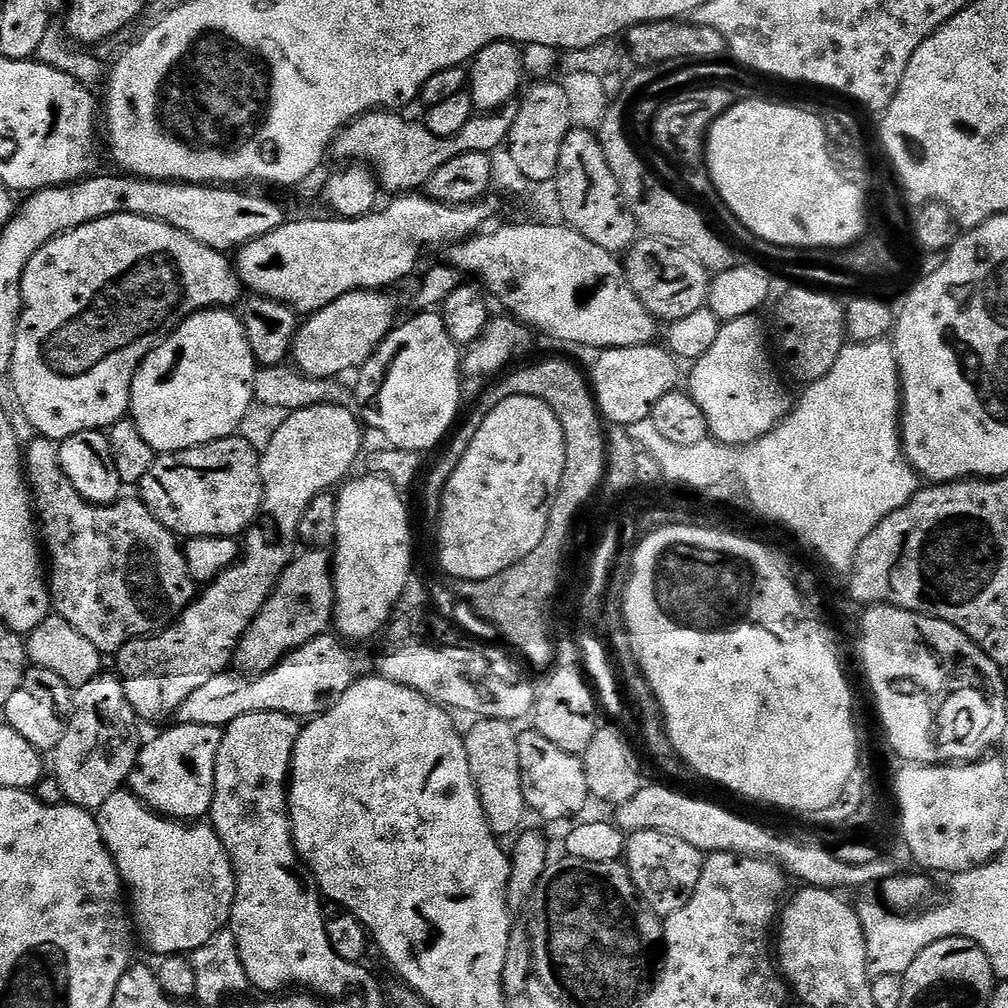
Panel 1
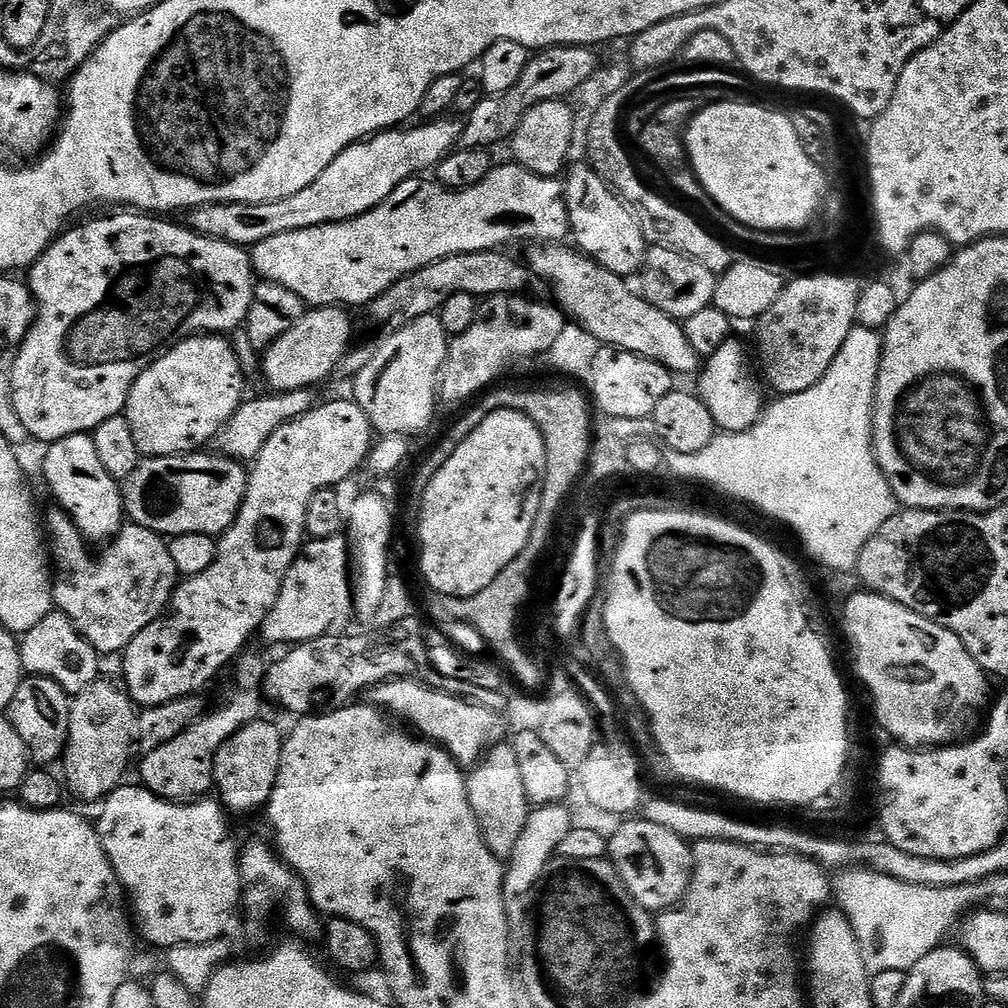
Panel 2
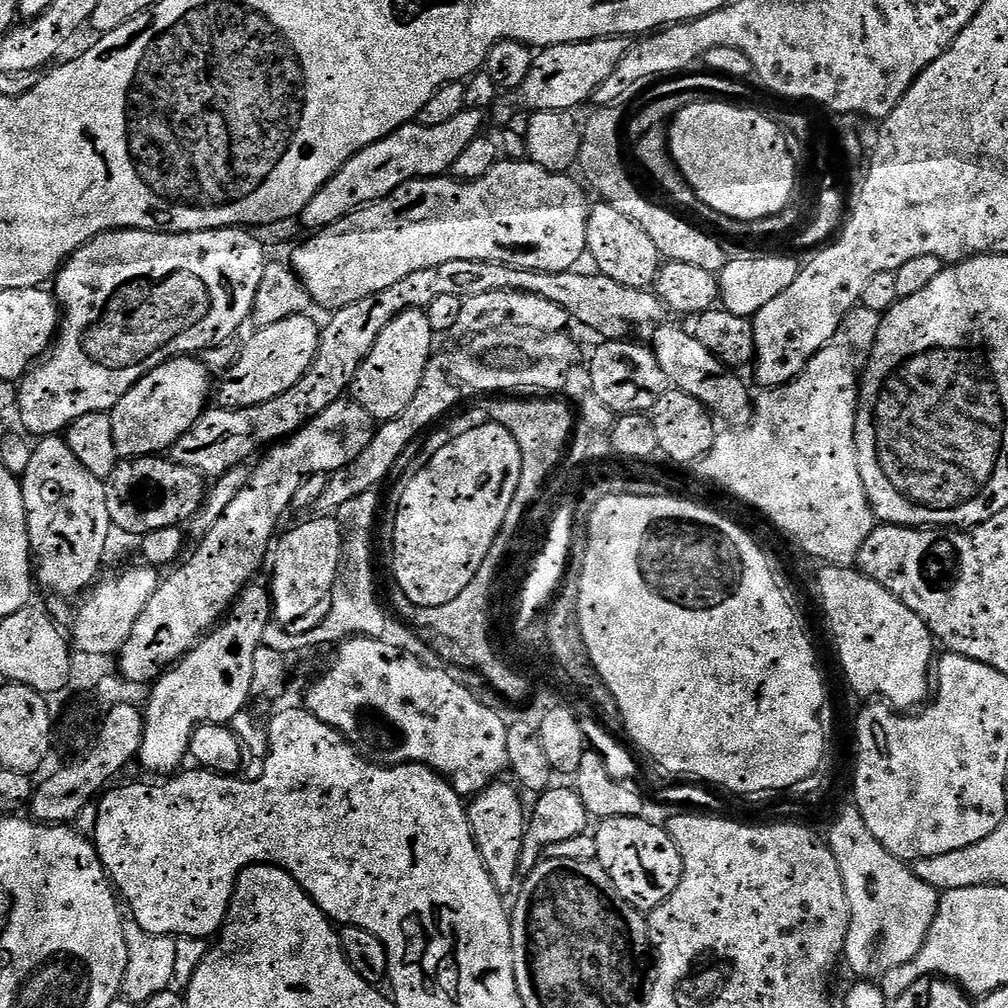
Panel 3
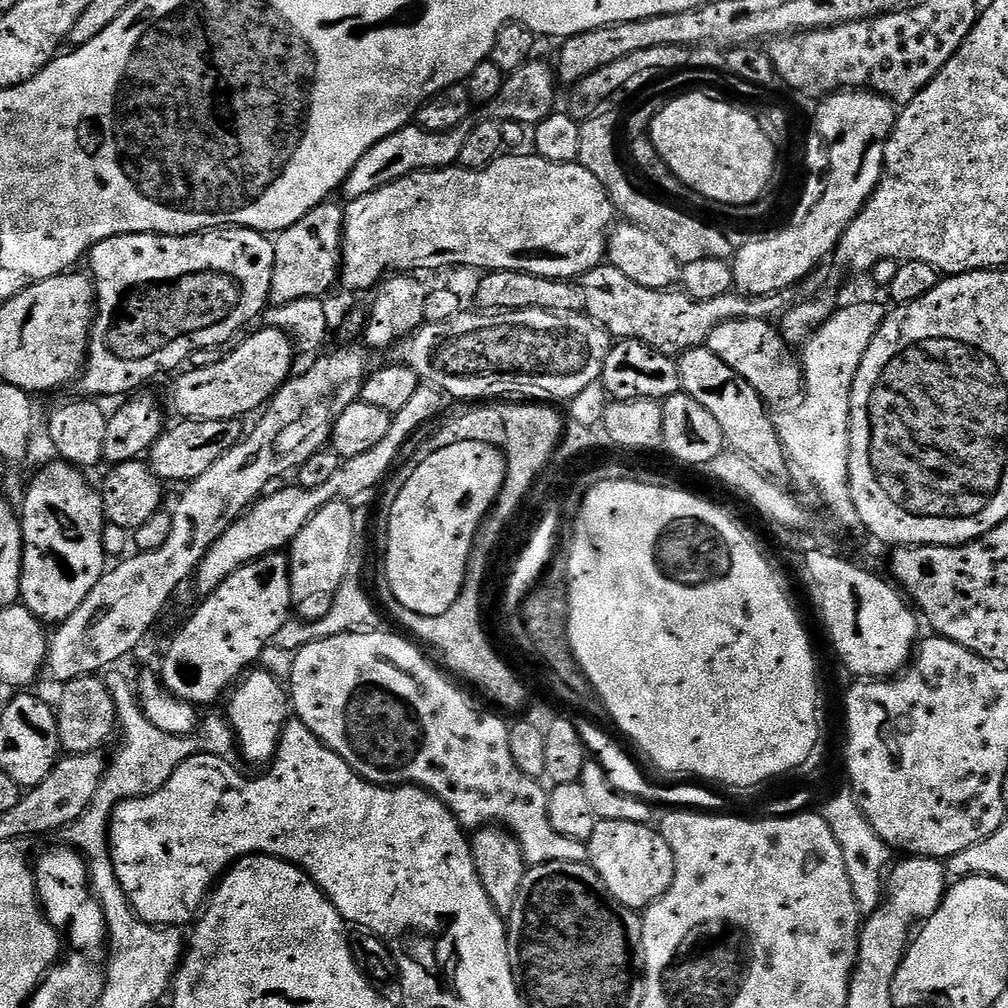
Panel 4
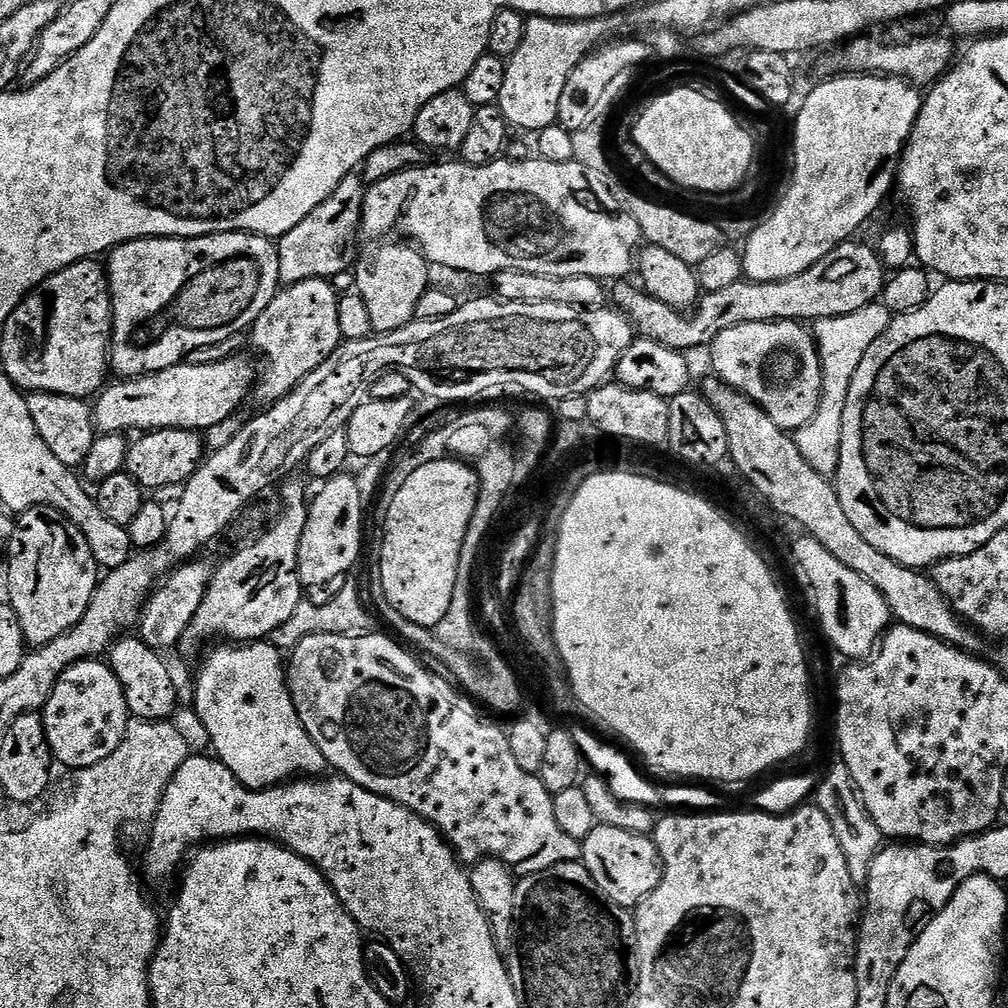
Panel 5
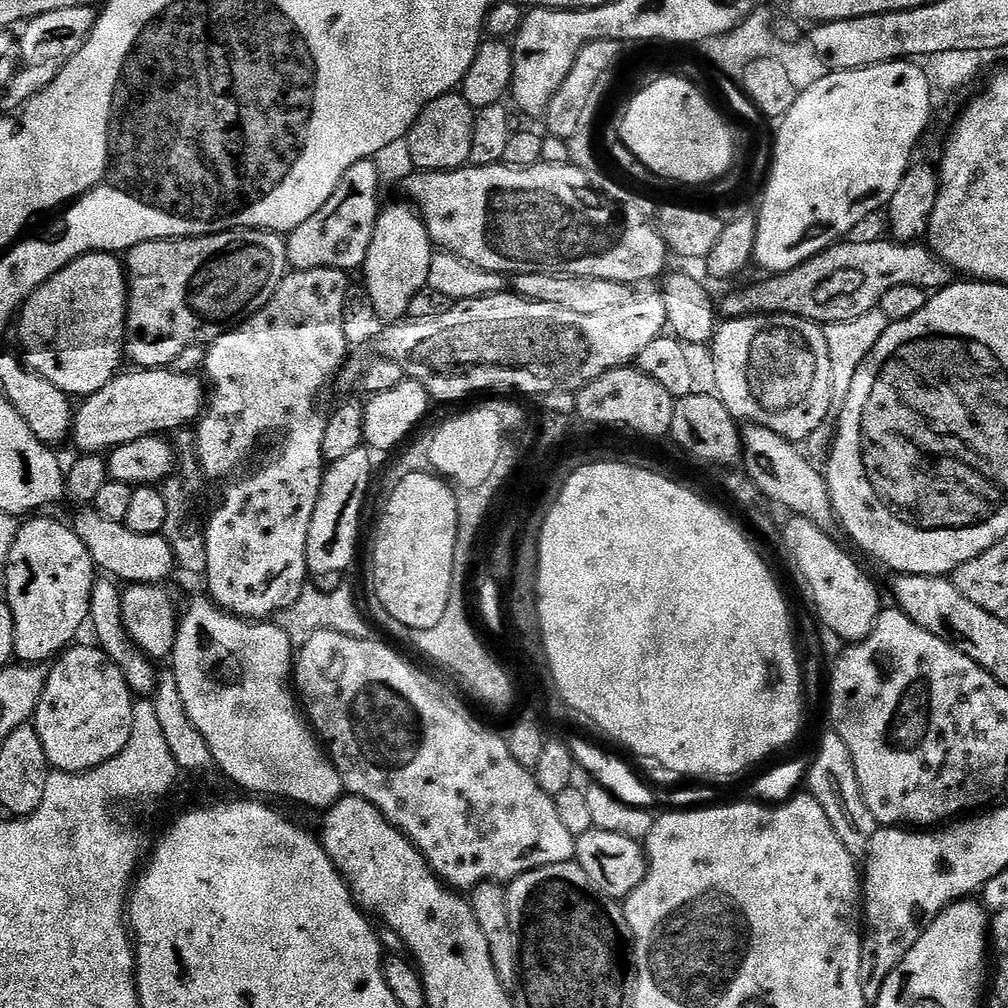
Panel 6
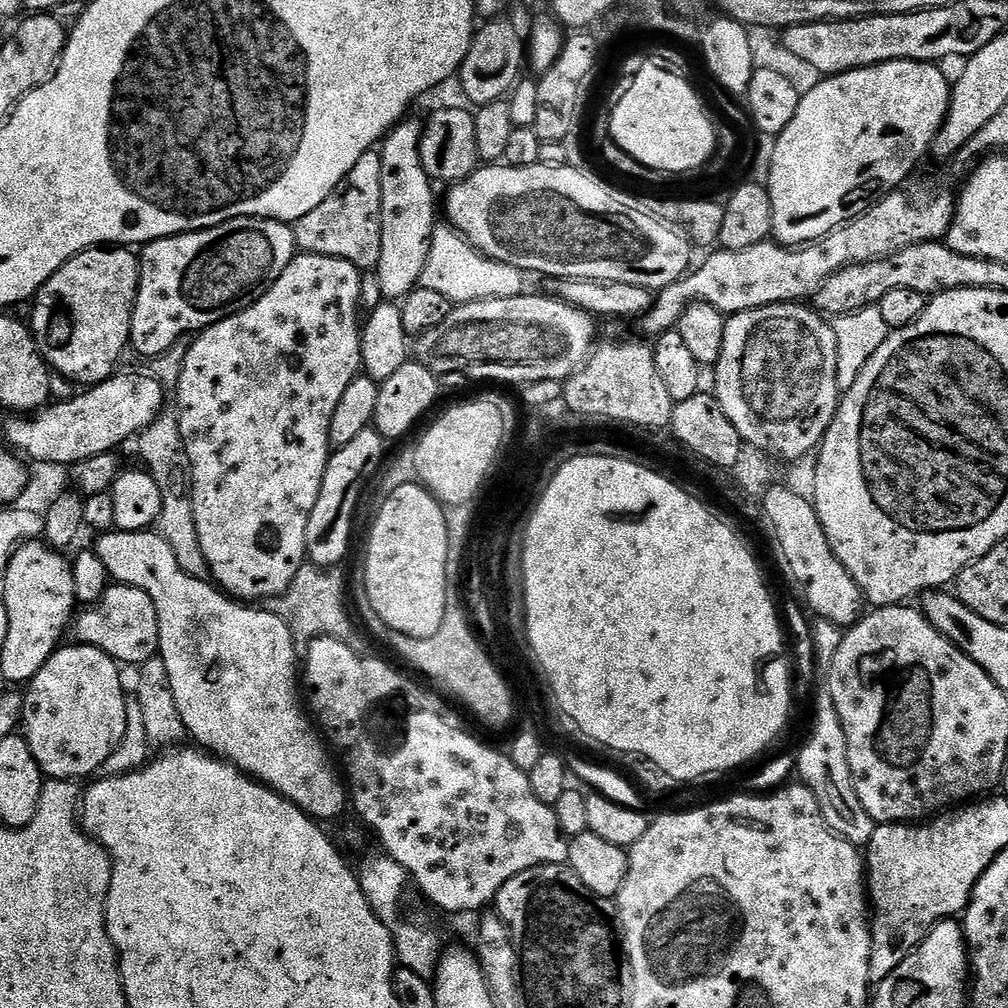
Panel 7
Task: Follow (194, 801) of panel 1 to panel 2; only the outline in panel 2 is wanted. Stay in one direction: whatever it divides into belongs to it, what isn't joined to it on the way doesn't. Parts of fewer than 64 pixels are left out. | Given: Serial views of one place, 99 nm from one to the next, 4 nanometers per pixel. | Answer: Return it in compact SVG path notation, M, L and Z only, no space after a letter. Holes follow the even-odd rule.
M241 655L235 661L236 680L240 688L236 688L228 696L228 708L220 708L195 722L184 732L180 732L172 740L160 744L157 748L151 749L148 757L140 764L139 783L149 788L154 795L164 800L187 802L203 797L207 788L213 787L212 767L216 757L216 749L230 739L239 728L252 723L261 715L260 700L262 701L262 664L256 656Z

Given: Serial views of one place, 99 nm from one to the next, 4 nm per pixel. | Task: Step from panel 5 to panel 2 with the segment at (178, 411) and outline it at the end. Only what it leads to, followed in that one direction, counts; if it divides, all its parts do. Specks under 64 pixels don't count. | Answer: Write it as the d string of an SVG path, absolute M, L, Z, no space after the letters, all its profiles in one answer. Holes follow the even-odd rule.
M316 306L305 311L300 319L282 338L278 338L263 353L264 380L269 389L276 392L293 392L299 388L309 388L318 380L324 380L332 371L337 371L344 355L350 350L352 340L352 320L340 306Z

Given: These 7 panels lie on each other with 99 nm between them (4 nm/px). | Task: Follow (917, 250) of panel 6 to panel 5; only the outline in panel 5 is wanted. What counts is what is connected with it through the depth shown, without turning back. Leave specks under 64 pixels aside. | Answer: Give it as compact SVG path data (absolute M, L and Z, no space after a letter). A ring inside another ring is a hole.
M856 243L840 244L814 266L810 266L810 270L794 278L778 282L758 282L745 278L722 290L704 292L696 307L689 312L666 306L666 302L658 302L658 298L648 295L643 287L636 285L635 288L629 282L617 283L613 292L611 289L610 300L632 321L633 329L643 339L688 354L691 348L700 348L703 344L704 347L711 346L722 330L730 330L734 326L777 320L815 322L822 318L854 314L854 310L862 310L862 306L877 303L884 290L885 266L875 247L867 248L864 244Z

